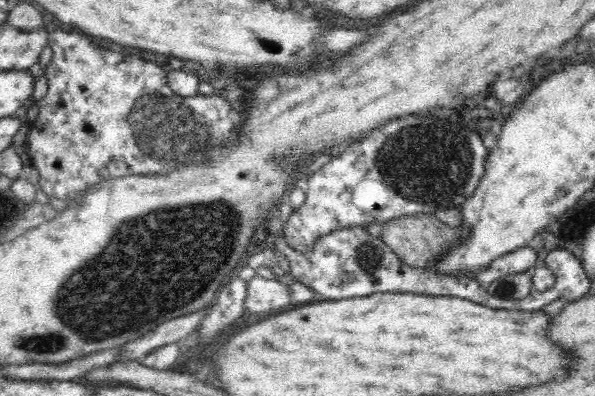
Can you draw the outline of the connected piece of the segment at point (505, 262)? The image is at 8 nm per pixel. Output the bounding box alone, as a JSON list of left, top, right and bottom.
[474,247,538,283]

